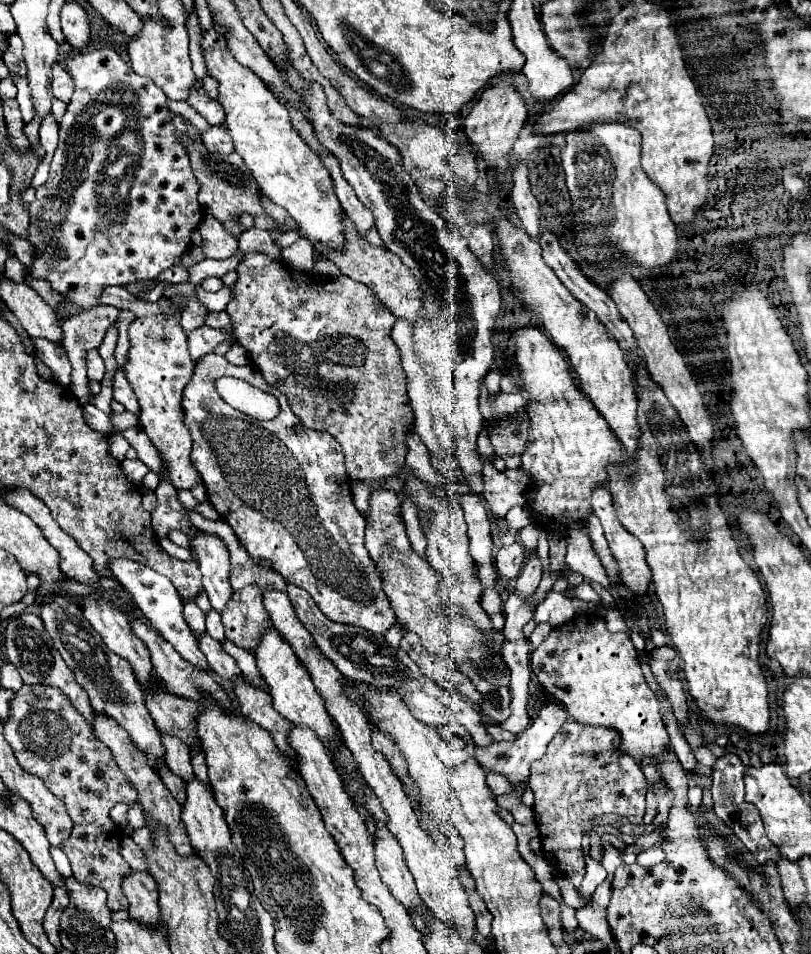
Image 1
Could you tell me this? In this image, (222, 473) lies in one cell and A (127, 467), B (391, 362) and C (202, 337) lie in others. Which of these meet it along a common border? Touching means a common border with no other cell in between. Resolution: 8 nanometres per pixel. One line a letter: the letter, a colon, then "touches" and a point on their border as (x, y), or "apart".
A: apart
B: touches (300, 421)
C: touches (203, 356)

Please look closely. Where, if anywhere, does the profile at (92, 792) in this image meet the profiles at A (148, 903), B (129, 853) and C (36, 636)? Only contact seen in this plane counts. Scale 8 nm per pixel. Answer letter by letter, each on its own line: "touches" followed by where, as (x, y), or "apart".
A: touches (121, 888)
B: touches (121, 854)
C: touches (65, 695)

